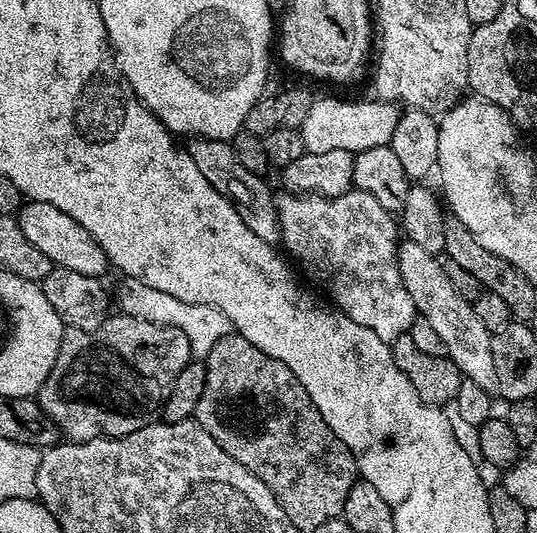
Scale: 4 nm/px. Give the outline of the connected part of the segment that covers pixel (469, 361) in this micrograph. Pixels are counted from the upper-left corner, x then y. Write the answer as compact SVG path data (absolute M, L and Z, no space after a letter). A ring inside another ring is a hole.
M405 239L397 250L397 262L399 273L403 275L403 285L407 287L418 314L428 319L443 343L447 343L448 357L459 367L462 378L479 383L479 387L484 389L496 390L495 359L491 359L493 337L487 327L483 327L479 315L475 315L473 303L463 299L463 295L451 287L451 279L447 279L440 260L434 254L423 251L419 243Z

